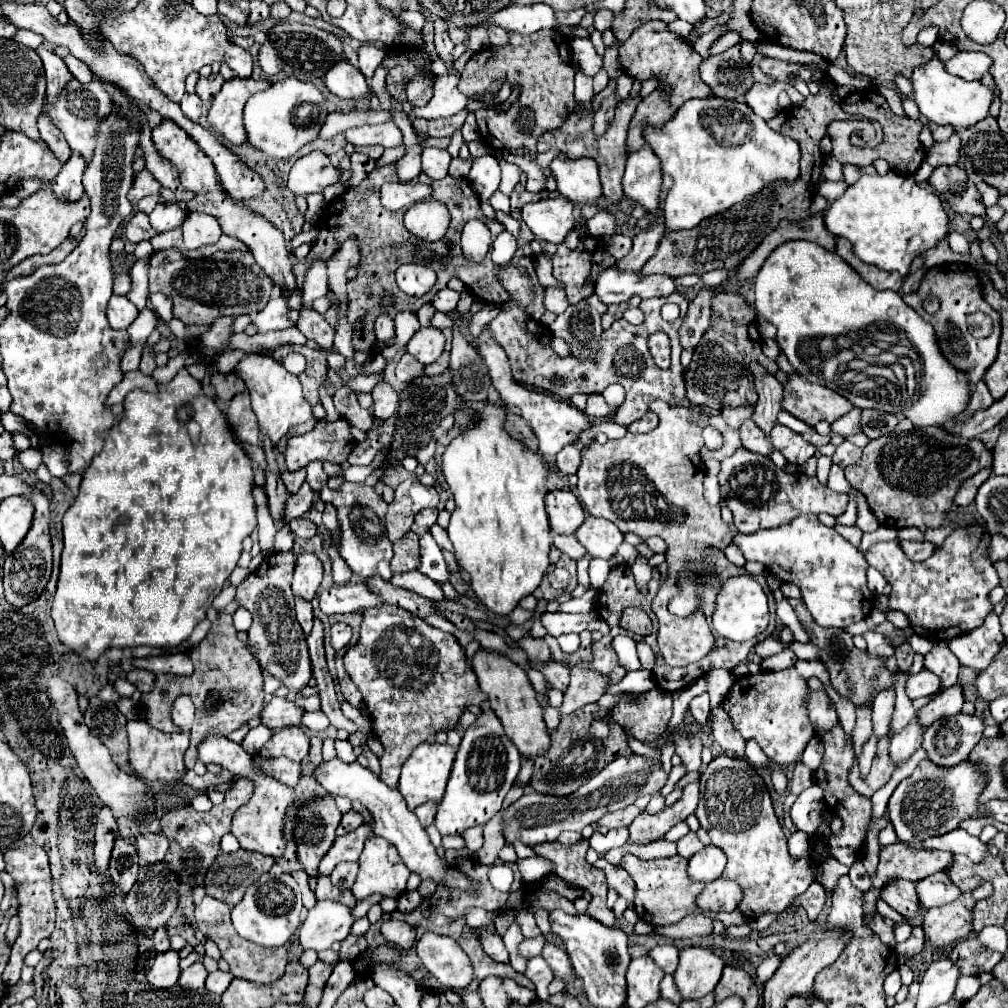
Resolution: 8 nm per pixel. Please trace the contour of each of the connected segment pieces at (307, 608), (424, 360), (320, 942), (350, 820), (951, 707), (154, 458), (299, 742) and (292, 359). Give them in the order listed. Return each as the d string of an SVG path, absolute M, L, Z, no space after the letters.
M298 598L296 600L296 618L298 618L304 634L310 634L310 630L312 630L312 618L314 618L312 604L308 604L302 598Z
M420 328L408 342L406 350L422 364L428 366L440 358L444 352L444 336L438 328Z
M318 902L304 924L300 926L300 948L302 950L328 950L334 942L344 940L354 924L354 916L348 906L338 902Z
M348 810L348 812L342 816L340 826L336 828L336 836L342 836L342 834L348 834L348 832L356 830L362 822L364 822L364 818L362 818L360 812L356 812L356 810Z
M952 686L952 688L946 688L936 698L932 698L926 706L922 706L916 712L916 716L918 716L918 722L922 724L922 728L928 728L934 720L958 714L960 708L962 708L962 704L964 704L962 688L960 686Z
M186 368L178 370L178 374L168 384L160 384L158 394L146 394L142 390L130 392L124 400L124 408L126 412L118 422L118 428L116 426L110 428L102 452L94 456L92 464L84 470L80 494L76 496L74 504L68 508L68 512L62 518L64 550L62 550L58 590L52 602L52 620L60 642L88 662L98 660L108 648L180 646L192 634L194 626L206 618L206 610L212 606L212 600L220 594L232 570L236 568L236 562L242 552L242 540L250 536L252 530L256 528L256 506L252 498L254 474L252 474L250 458L244 454L242 446L234 442L230 426L222 416L220 408L216 406L216 402L202 392L200 382L194 380Z
M290 726L290 728L282 728L278 732L274 732L274 736L260 748L258 752L262 758L280 758L286 756L288 760L294 762L302 762L304 758L308 758L308 736L300 730L300 726Z
M292 352L285 357L282 361L282 365L288 372L298 376L300 372L306 369L306 359L302 354Z

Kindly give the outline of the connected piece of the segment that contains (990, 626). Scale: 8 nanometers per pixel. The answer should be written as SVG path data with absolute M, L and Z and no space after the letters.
M992 610L980 628L950 640L950 650L956 654L960 664L984 670L996 656L996 652L1002 648L1002 644L1004 636L1000 630L1000 622L996 612Z

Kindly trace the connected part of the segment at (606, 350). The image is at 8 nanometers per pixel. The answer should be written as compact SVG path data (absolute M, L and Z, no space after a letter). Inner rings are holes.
M514 266L500 268L498 278L502 280L504 288L510 294L514 294L516 302L508 302L508 310L502 310L488 324L488 330L492 332L492 338L506 350L510 370L512 370L512 376L514 376L516 382L544 388L544 390L556 394L562 400L568 400L576 392L580 392L580 394L600 394L600 392L604 392L606 386L618 382L626 390L626 400L620 404L613 421L622 426L630 426L632 422L640 420L650 410L650 404L654 400L664 400L666 404L674 404L674 406L682 404L686 390L684 390L684 380L682 380L682 364L680 364L682 344L678 340L678 328L680 328L680 324L686 316L686 308L688 308L688 300L684 296L674 292L674 294L664 296L664 298L642 300L640 310L644 312L644 322L640 326L632 326L622 318L616 320L602 334L600 354L598 354L596 362L588 362L588 360L578 360L578 358L572 358L572 356L558 358L552 352L552 348L550 348L550 340L552 340L550 330L542 322L532 320L524 312L524 306L532 300L532 284L530 284L530 280L528 280L528 276L522 268L514 268ZM666 302L674 302L674 304L680 306L680 318L674 324L664 322L662 316L660 316L660 308ZM654 332L668 334L668 338L672 342L672 366L668 370L658 368L654 364L652 356L650 356L650 350L648 350L646 342L648 342L648 336L654 334Z

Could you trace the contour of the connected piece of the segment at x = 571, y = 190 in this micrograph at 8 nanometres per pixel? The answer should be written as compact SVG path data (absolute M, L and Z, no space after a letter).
M558 154L550 164L550 172L556 180L558 194L562 194L564 198L576 204L594 204L602 198L602 184L594 160L572 160Z

